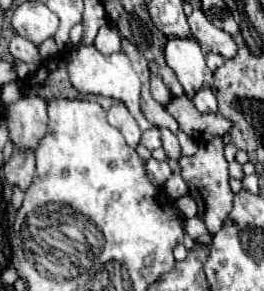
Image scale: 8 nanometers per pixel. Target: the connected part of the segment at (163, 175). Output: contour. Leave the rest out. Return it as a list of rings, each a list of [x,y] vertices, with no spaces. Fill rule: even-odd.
[[[150,159],[150,161],[146,163],[146,171],[148,171],[150,181],[152,181],[154,185],[158,185],[158,187],[162,187],[162,185],[166,183],[166,179],[170,177],[170,173],[172,173],[166,161],[156,161],[156,159]]]

